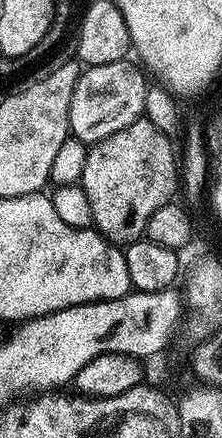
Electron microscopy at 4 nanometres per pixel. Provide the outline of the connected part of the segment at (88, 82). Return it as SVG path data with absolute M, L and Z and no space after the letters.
M123 59L116 63L100 63L83 68L76 91L72 91L70 104L70 131L79 141L103 141L143 116L148 80L145 77L147 74L135 65L130 59Z

